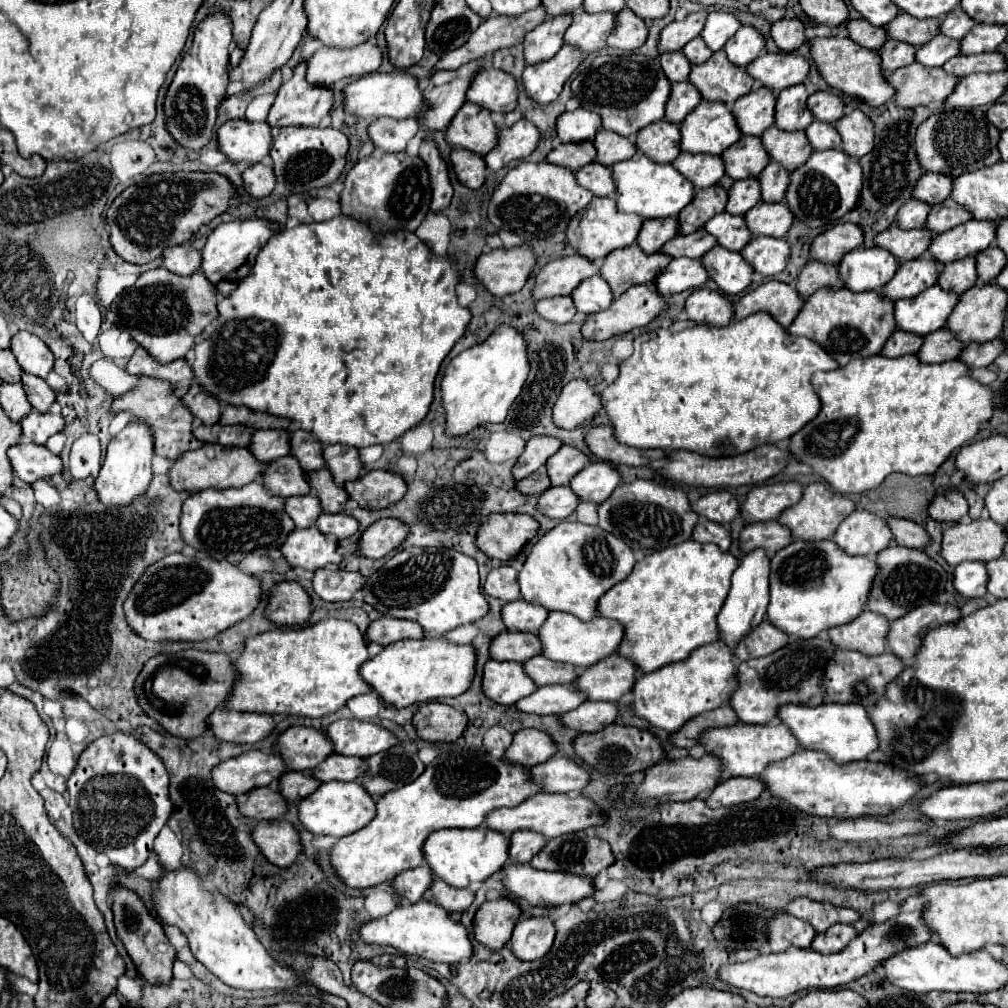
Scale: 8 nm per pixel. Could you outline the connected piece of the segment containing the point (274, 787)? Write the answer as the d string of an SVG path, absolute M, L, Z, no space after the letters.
M278 782L252 788L238 800L238 812L250 820L276 820L286 812L286 800L278 794Z

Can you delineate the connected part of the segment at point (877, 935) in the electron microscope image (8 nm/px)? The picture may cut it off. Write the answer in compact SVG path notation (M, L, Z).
M914 910L908 914L900 912L892 920L886 920L882 924L870 924L868 928L864 928L858 934L858 938L854 938L854 942L850 942L846 950L838 954L822 956L810 948L786 950L782 954L762 954L748 962L720 966L718 980L722 980L728 986L750 990L754 994L772 996L772 998L784 998L798 990L810 990L810 988L836 988L852 980L858 980L864 974L870 974L876 966L880 966L892 954L900 954L908 948L926 944L932 936L934 932L924 922L924 910Z

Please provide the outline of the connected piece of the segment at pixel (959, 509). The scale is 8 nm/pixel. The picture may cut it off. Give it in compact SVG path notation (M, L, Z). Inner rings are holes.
M946 490L928 506L928 516L942 524L956 524L968 514L968 502L958 490Z

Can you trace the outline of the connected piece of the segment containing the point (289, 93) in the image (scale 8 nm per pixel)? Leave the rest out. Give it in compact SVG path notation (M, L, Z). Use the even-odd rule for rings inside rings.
M306 64L294 68L294 76L284 82L276 94L266 122L282 126L318 126L332 108L332 92L306 82Z

